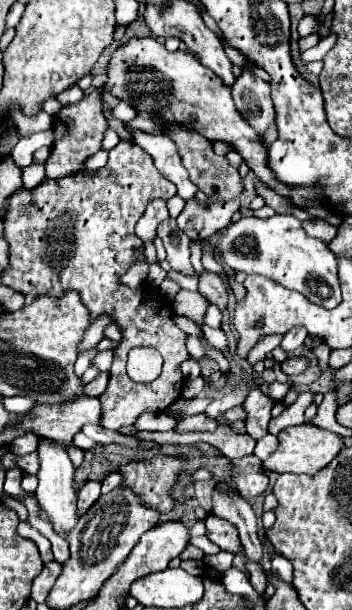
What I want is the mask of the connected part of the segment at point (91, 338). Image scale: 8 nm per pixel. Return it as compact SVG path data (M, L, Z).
M100 316L86 332L86 336L82 338L82 346L78 346L78 352L88 352L92 350L100 340L102 340L102 330L112 322L110 316Z

